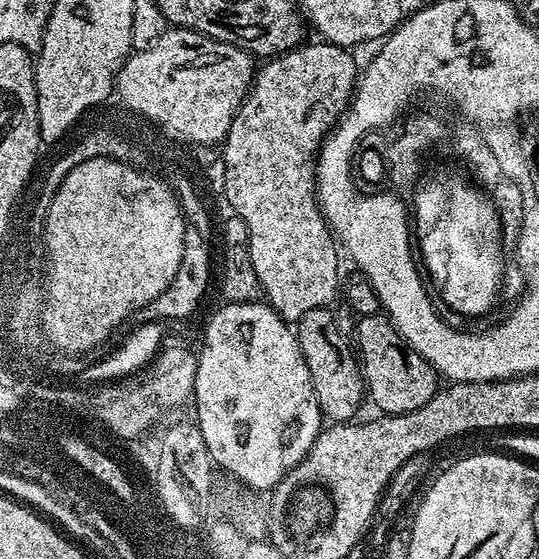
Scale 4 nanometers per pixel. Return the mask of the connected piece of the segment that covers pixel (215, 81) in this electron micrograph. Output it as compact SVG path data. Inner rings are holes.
M170 27L148 51L131 52L120 74L122 93L125 93L126 101L134 108L164 121L187 136L195 137L195 140L217 140L222 143L232 127L232 119L238 114L242 101L254 84L256 61L246 50L232 43L217 41L191 29Z

